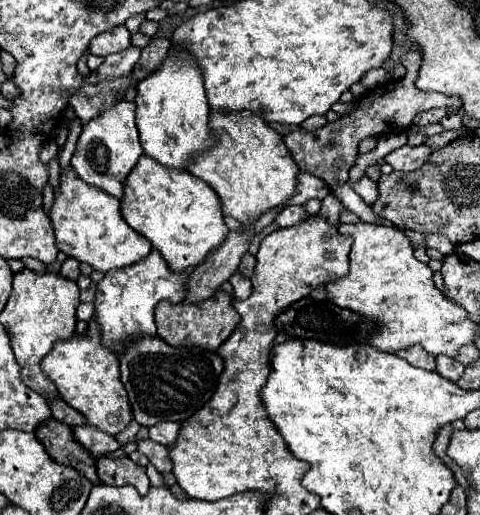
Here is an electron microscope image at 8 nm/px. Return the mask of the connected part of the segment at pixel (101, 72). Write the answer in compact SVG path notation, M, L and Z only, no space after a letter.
M130 45L126 51L120 51L120 53L114 53L114 55L106 57L104 63L96 69L98 83L130 75L130 71L136 65L138 57L140 57L140 49L134 47L134 45Z

